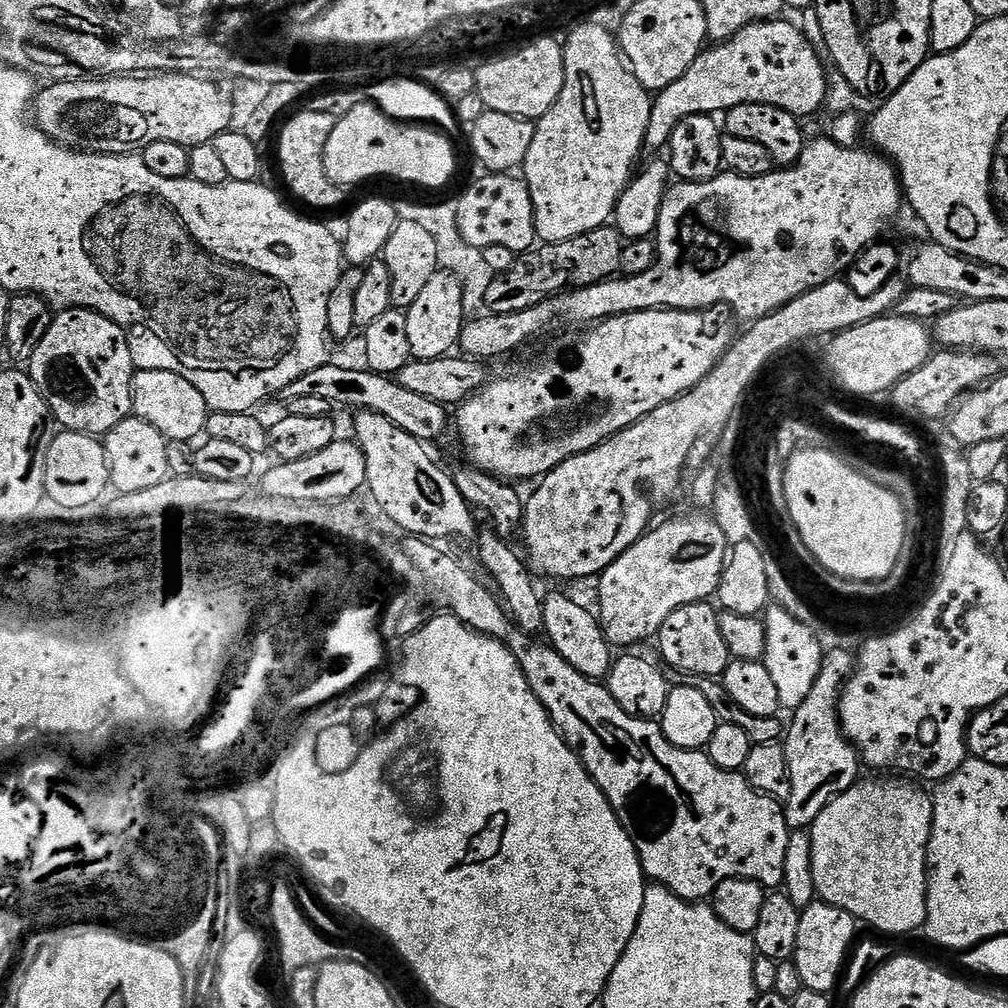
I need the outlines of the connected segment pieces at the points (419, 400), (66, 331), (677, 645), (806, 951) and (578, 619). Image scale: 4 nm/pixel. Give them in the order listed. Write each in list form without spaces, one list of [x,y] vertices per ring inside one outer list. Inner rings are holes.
[[[329,362],[318,366],[318,370],[310,370],[310,374],[302,374],[290,386],[286,386],[283,395],[288,400],[294,398],[322,398],[329,406],[341,404],[344,408],[359,410],[365,408],[374,414],[382,414],[382,418],[390,418],[394,426],[406,430],[414,438],[422,442],[440,440],[444,431],[450,428],[450,416],[446,413],[445,405],[434,402],[430,398],[422,398],[422,394],[414,394],[400,384],[399,379],[391,376],[379,376],[363,367],[343,368],[340,364]],[[361,368],[361,369],[360,369]]]
[[[65,308],[57,311],[42,342],[38,342],[38,350],[34,350],[34,354],[26,361],[26,371],[50,406],[53,421],[61,429],[103,438],[110,430],[114,430],[114,426],[118,426],[118,422],[133,415],[134,365],[126,334],[110,318],[93,312],[90,308]]]
[[[708,602],[687,604],[666,622],[662,622],[658,633],[660,640],[660,656],[676,672],[685,672],[688,676],[716,676],[723,677],[730,663],[728,643],[724,638],[724,631],[720,628],[721,617],[716,616],[717,609]]]
[[[814,902],[800,913],[798,922],[798,946],[794,963],[806,988],[815,992],[835,993],[848,947],[856,936],[858,922],[846,910],[835,908],[823,902]]]
[[[547,596],[542,600],[546,640],[554,651],[578,674],[587,680],[603,681],[612,671],[614,663],[613,645],[604,637],[604,629],[595,611],[587,612],[576,600],[568,596]]]

